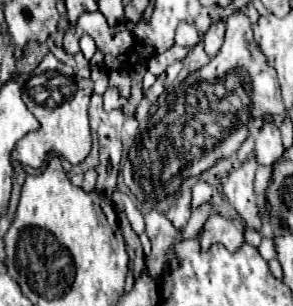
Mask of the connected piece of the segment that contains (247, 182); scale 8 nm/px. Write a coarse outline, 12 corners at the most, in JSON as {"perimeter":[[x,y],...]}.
{"perimeter":[[257,163],[221,179],[221,193],[259,231],[257,197],[253,193]]}

